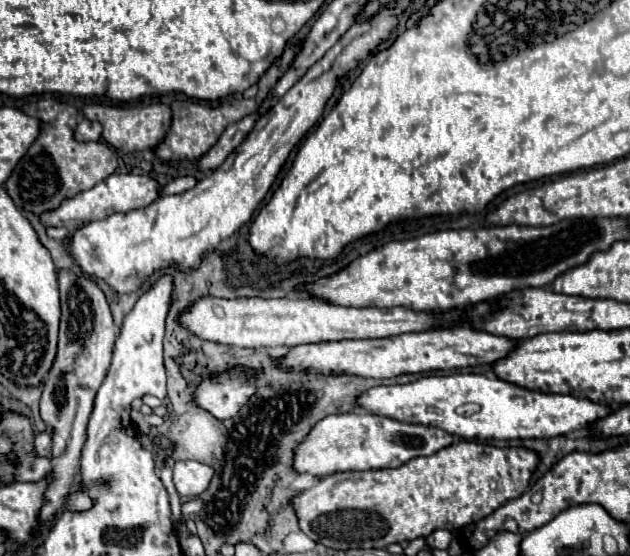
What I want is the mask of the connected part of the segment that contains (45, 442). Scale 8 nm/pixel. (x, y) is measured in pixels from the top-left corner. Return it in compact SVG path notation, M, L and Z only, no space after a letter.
M45 429L35 435L33 453L35 457L51 457L51 429Z

